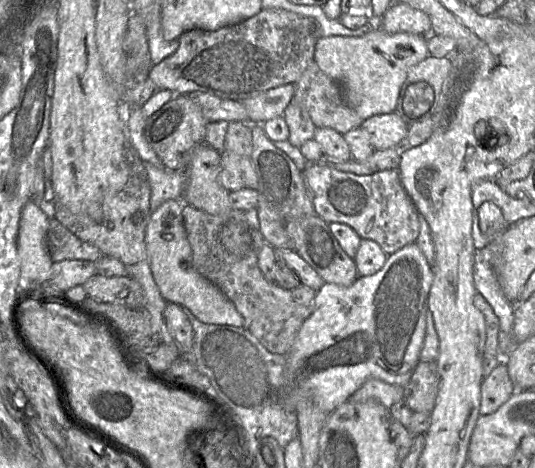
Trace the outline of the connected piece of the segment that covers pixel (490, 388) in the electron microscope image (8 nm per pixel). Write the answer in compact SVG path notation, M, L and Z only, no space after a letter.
M499 363L481 382L480 415L495 412L516 391L505 363Z

